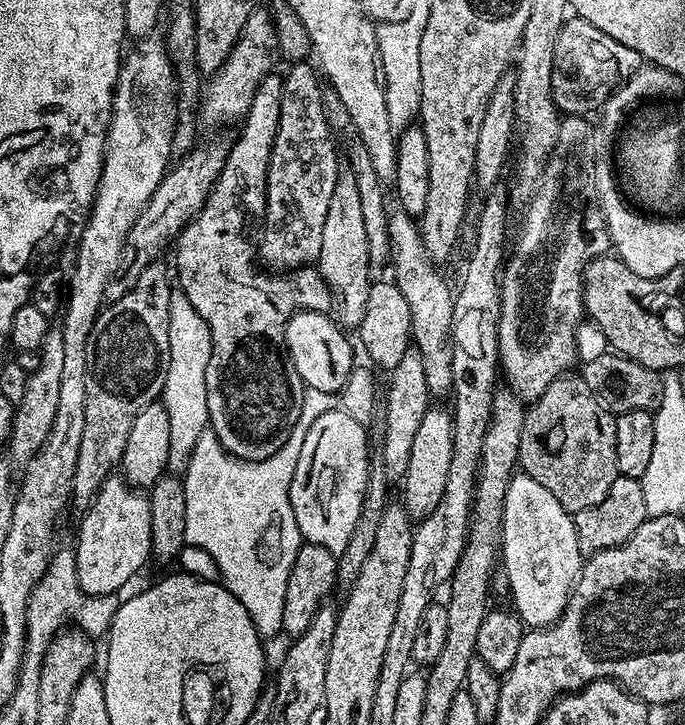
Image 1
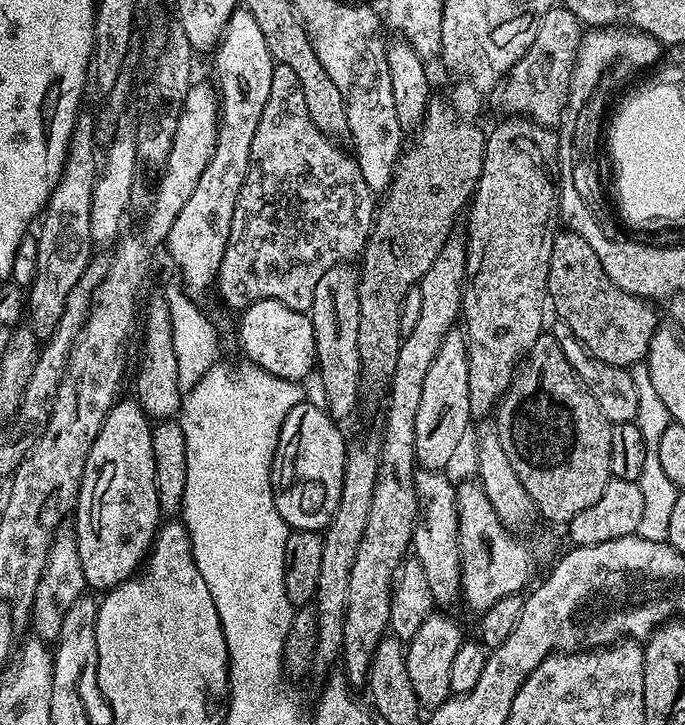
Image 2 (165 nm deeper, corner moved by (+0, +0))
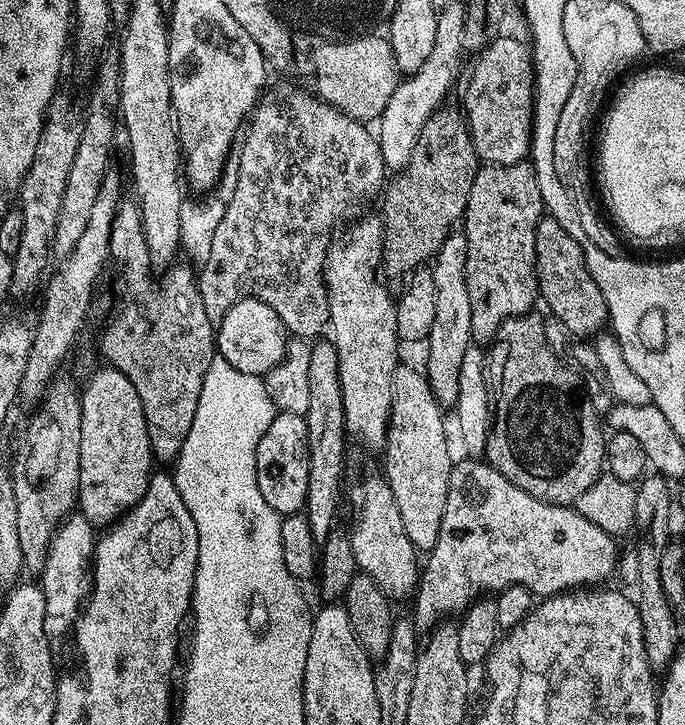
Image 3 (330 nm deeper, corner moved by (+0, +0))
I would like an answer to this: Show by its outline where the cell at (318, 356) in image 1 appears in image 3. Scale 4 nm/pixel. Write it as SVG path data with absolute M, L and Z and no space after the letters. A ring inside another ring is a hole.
M239 300L226 310L222 322L215 329L216 351L234 370L242 370L242 374L254 374L264 378L274 366L278 366L287 352L290 339L284 328L282 318L266 306L261 300Z

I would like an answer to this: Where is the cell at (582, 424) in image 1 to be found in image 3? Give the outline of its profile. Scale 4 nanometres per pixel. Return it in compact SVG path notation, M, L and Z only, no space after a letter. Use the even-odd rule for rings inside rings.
M525 314L502 322L496 331L492 352L504 357L500 360L500 393L494 396L494 415L492 427L488 429L484 456L487 463L514 482L514 486L526 490L526 494L547 504L572 506L578 494L585 492L605 471L606 432L577 369L567 368L556 357L559 356L557 349L550 346L544 323L536 314Z

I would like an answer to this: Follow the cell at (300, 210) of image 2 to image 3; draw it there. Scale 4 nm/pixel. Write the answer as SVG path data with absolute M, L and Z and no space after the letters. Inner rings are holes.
M280 84L277 88L269 87L261 95L260 103L256 105L250 116L250 123L247 125L248 137L243 140L238 148L240 165L238 166L238 184L235 187L234 196L225 203L225 213L218 230L214 231L214 242L211 243L210 256L204 261L198 272L198 283L202 294L202 306L206 306L206 318L214 326L219 326L226 310L234 306L239 300L261 300L282 318L284 328L293 337L303 341L312 342L317 339L320 331L328 328L328 295L324 289L324 263L328 257L328 248L332 245L334 233L337 231L336 223L339 220L347 221L352 208L359 206L363 200L368 200L372 195L379 193L386 184L386 169L384 159L380 153L380 146L375 135L367 132L365 125L359 120L350 118L345 112L339 112L335 106L321 100L319 96L311 91L303 92L292 84Z

